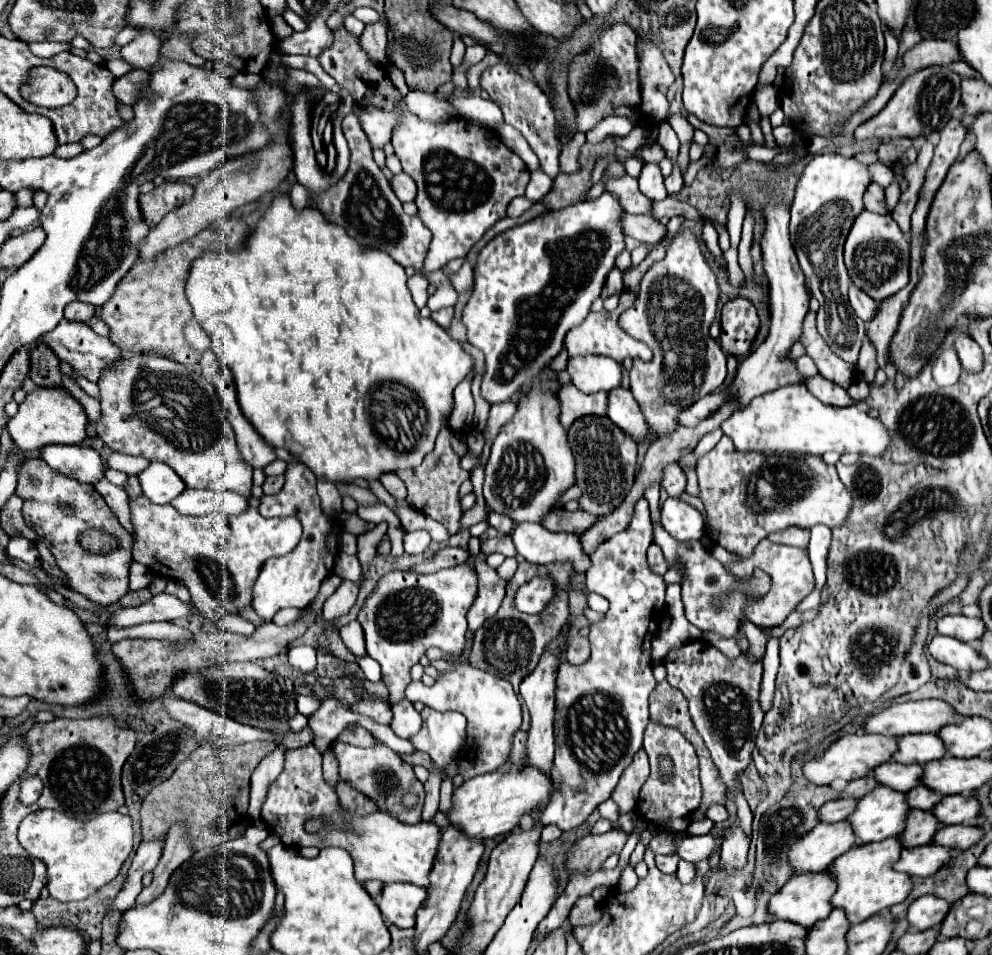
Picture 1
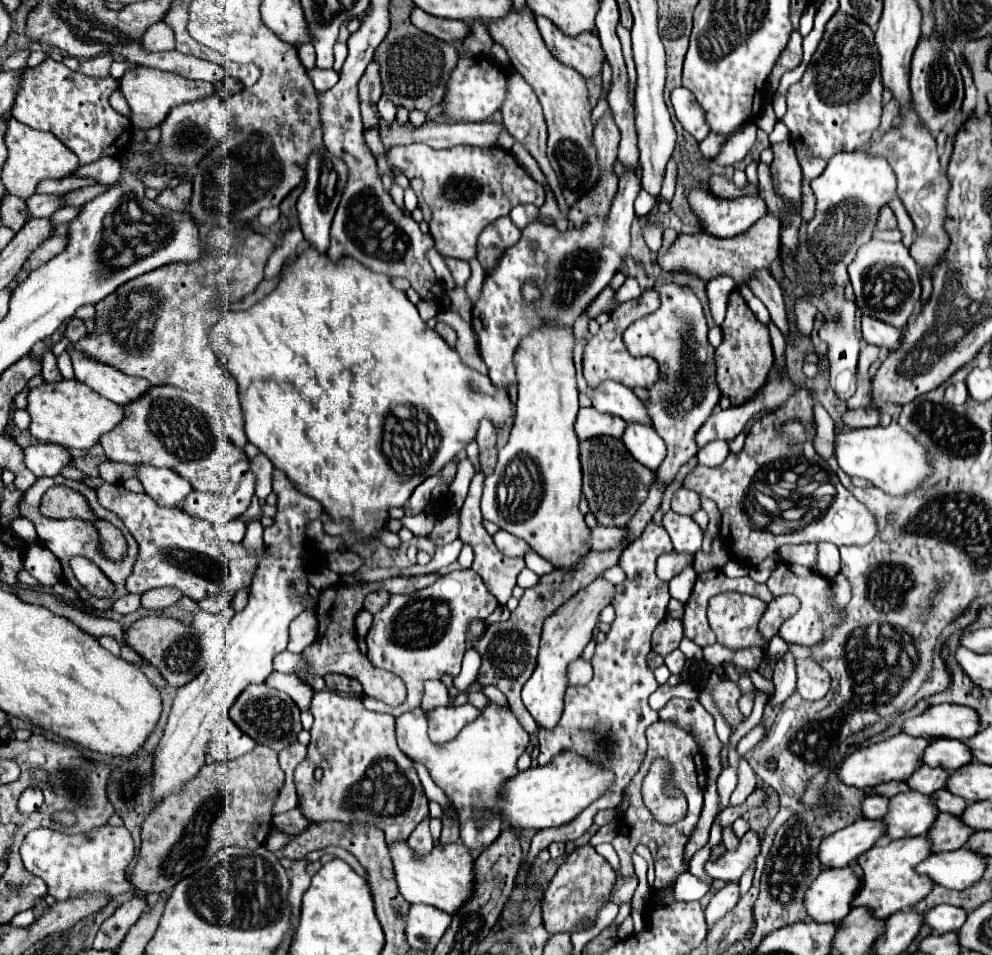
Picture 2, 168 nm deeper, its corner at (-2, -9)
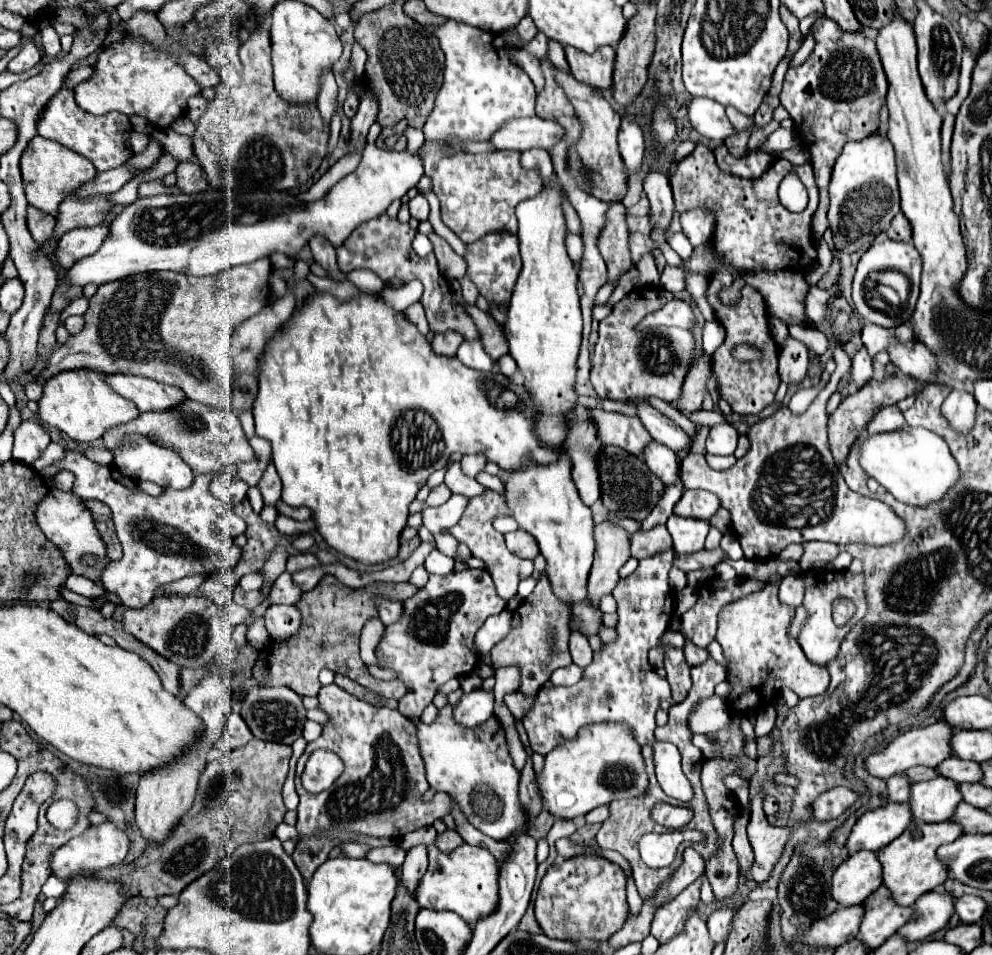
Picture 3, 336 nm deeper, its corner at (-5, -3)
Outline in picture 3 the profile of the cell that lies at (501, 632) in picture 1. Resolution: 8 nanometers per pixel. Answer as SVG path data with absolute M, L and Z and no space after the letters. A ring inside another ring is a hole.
M541 574L533 594L527 596L525 600L521 600L519 608L513 612L509 636L505 636L501 642L497 642L493 646L491 666L495 670L505 668L505 666L517 666L521 672L519 692L525 698L533 698L537 694L537 690L549 680L549 676L555 668L571 664L569 616L571 616L571 606L553 594L547 574ZM551 638L555 638L554 643L551 642Z

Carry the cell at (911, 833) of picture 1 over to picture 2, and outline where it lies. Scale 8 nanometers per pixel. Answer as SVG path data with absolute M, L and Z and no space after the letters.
M938 814L928 838L932 840L934 852L948 852L962 848L972 834L974 830L970 830L970 826L966 826L958 816Z

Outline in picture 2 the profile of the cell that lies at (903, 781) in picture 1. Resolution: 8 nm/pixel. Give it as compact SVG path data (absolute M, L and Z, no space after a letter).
M920 766L906 782L912 790L918 790L922 794L934 794L936 790L946 788L950 770L942 770L942 768L930 768L930 766Z

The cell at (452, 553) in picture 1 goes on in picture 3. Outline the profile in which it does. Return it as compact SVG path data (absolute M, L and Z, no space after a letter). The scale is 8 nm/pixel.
M325 574L321 582L313 590L305 592L301 602L297 604L305 620L305 624L301 626L301 636L293 636L289 644L275 644L275 642L271 644L271 658L269 658L271 664L269 664L267 686L287 686L295 690L299 696L317 696L321 688L319 672L327 668L351 678L353 682L365 686L367 690L373 690L383 698L395 698L395 700L403 698L407 688L401 680L383 682L383 680L371 678L367 666L359 656L359 632L369 618L377 616L375 602L373 602L377 592L395 600L405 600L413 596L417 590L419 588L413 586L411 582L399 582L399 584L379 582L379 584L369 584L365 588L355 590L341 584L335 576Z

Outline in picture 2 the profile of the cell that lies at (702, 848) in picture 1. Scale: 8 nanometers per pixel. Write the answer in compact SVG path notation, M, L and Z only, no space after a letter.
M748 830L736 852L726 852L722 858L706 862L706 872L712 878L720 878L724 882L738 882L742 874L754 866L756 856L760 854L760 836L754 830Z

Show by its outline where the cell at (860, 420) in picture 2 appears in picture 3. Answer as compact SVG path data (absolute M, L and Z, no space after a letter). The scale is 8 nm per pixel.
M885 406L871 418L871 422L867 424L867 432L869 434L887 432L887 430L901 428L901 426L905 426L905 418L903 418L901 410L897 406Z

